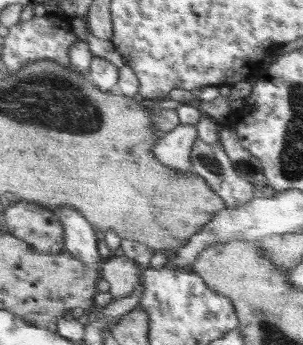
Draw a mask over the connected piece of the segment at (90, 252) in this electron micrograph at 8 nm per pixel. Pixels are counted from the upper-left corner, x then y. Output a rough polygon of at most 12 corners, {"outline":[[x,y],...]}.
{"outline":[[71,207],[52,211],[65,228],[65,249],[99,268],[90,220]]}

